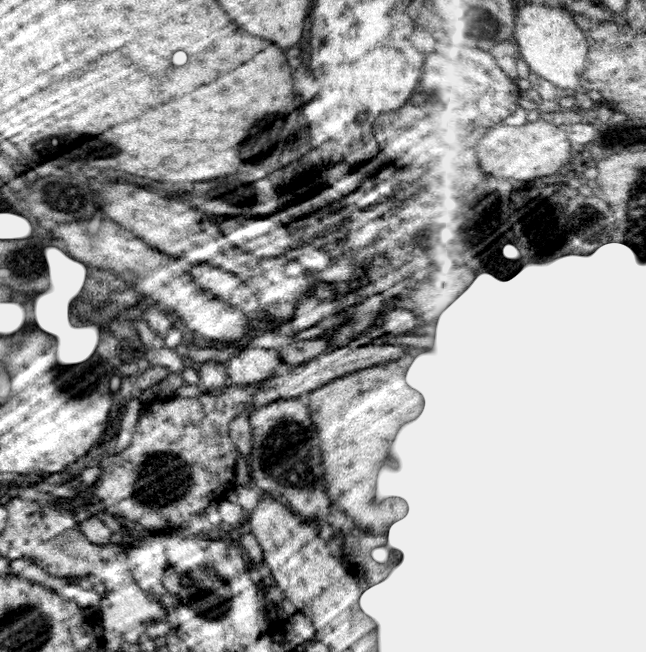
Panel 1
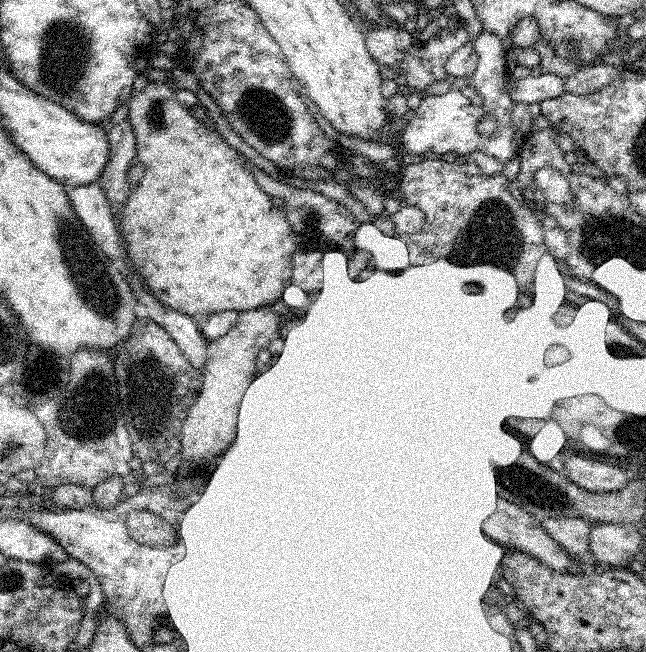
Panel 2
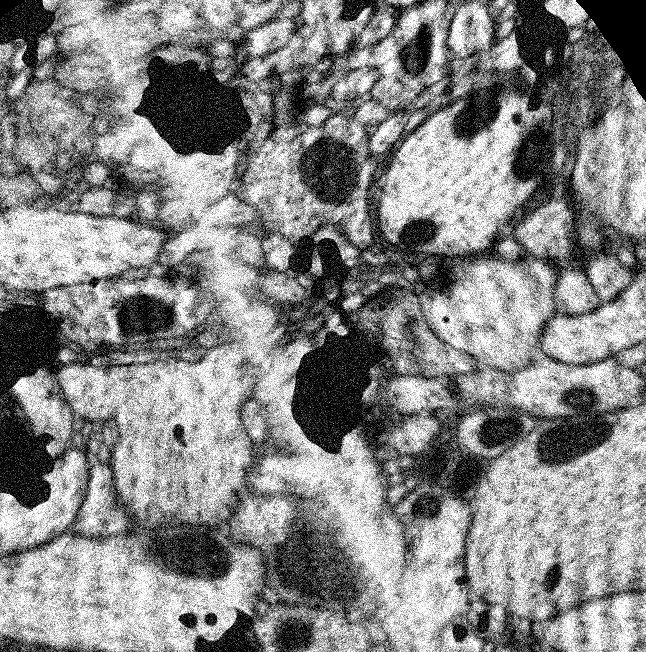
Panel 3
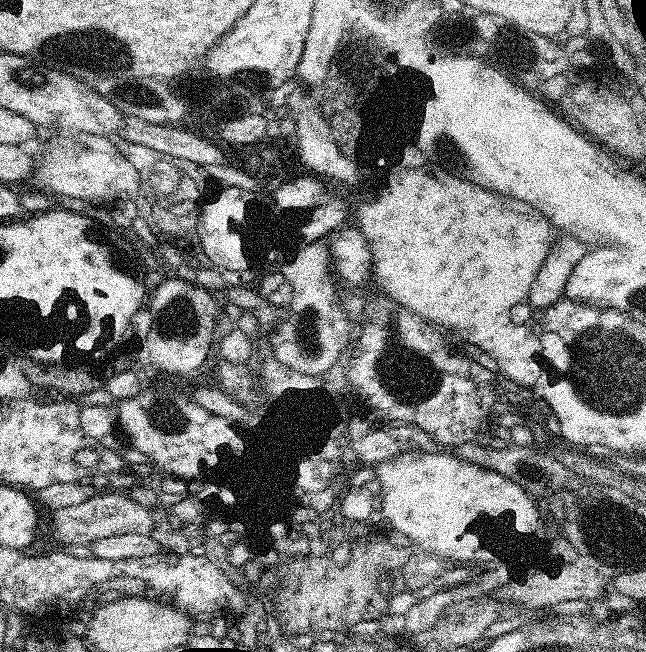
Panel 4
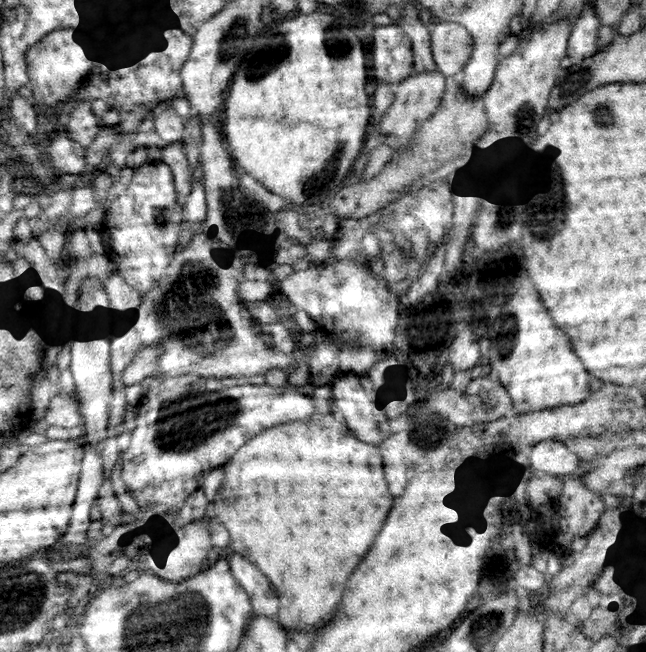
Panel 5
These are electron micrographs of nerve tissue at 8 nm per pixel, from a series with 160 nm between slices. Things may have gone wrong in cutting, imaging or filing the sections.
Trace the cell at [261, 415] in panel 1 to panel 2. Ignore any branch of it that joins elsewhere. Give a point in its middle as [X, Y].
[327, 239]

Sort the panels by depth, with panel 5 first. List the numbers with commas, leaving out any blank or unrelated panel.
5, 4, 3, 2, 1

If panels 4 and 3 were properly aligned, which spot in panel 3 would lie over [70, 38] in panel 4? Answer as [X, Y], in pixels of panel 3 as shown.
[584, 447]

